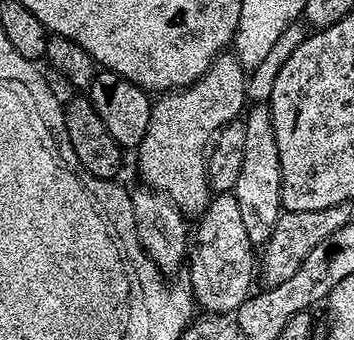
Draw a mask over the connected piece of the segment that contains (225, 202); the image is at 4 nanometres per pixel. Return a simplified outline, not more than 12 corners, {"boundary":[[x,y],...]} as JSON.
{"boundary":[[233,194],[196,227],[188,275],[211,316],[252,295],[256,247]]}

